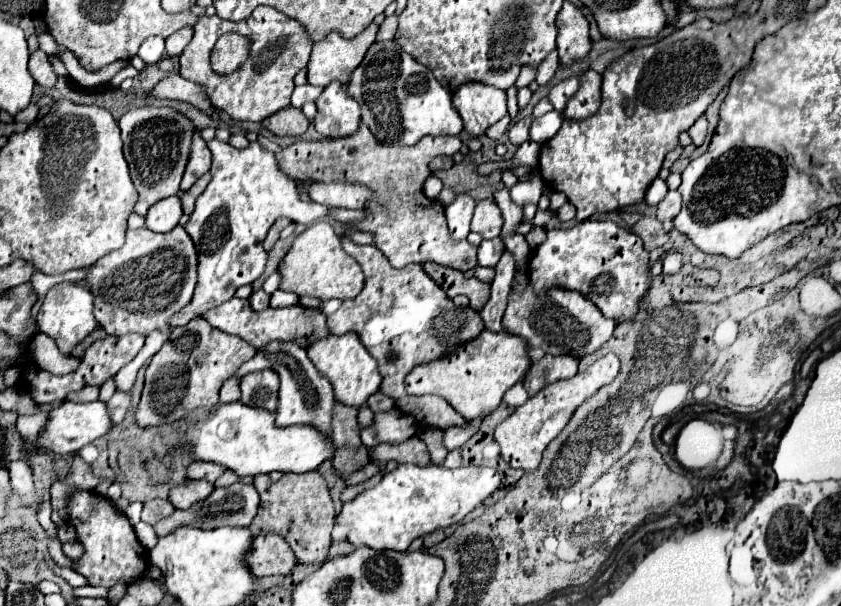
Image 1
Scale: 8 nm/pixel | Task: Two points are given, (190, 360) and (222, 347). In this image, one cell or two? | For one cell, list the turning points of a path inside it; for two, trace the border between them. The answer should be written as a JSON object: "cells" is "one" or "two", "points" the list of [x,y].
{"cells":"one","points":[[202,358],[213,356]]}

